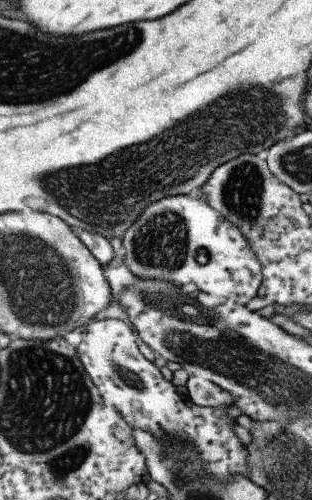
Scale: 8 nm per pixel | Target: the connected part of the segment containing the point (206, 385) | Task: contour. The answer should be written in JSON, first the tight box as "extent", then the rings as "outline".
{"extent":[185,375,234,407],"outline":[[[189,375],[185,386],[189,392],[188,400],[192,400],[198,406],[228,407],[228,405],[234,405],[234,398],[227,390],[202,377]]]}

